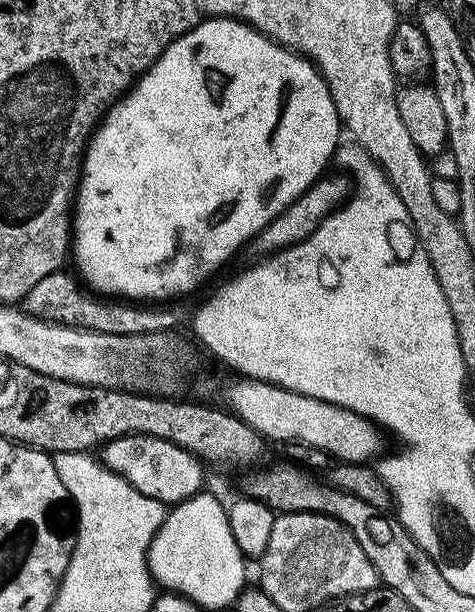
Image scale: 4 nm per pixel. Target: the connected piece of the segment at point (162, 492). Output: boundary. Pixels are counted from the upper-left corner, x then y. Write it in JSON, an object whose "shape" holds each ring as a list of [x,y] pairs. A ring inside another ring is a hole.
{"shape":[[[155,433],[112,436],[102,446],[102,461],[118,476],[122,476],[138,492],[165,504],[184,502],[201,493],[204,486],[204,470],[199,458],[179,446],[174,440],[156,438]]]}

